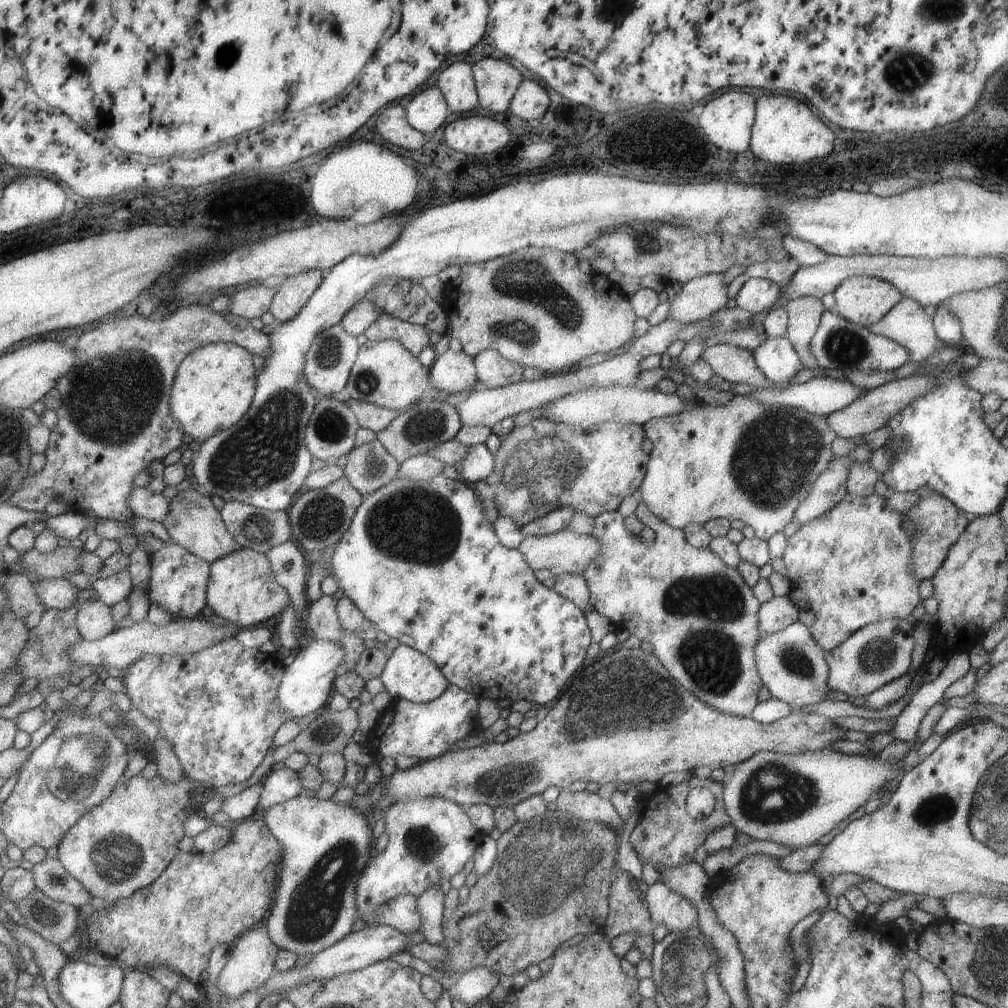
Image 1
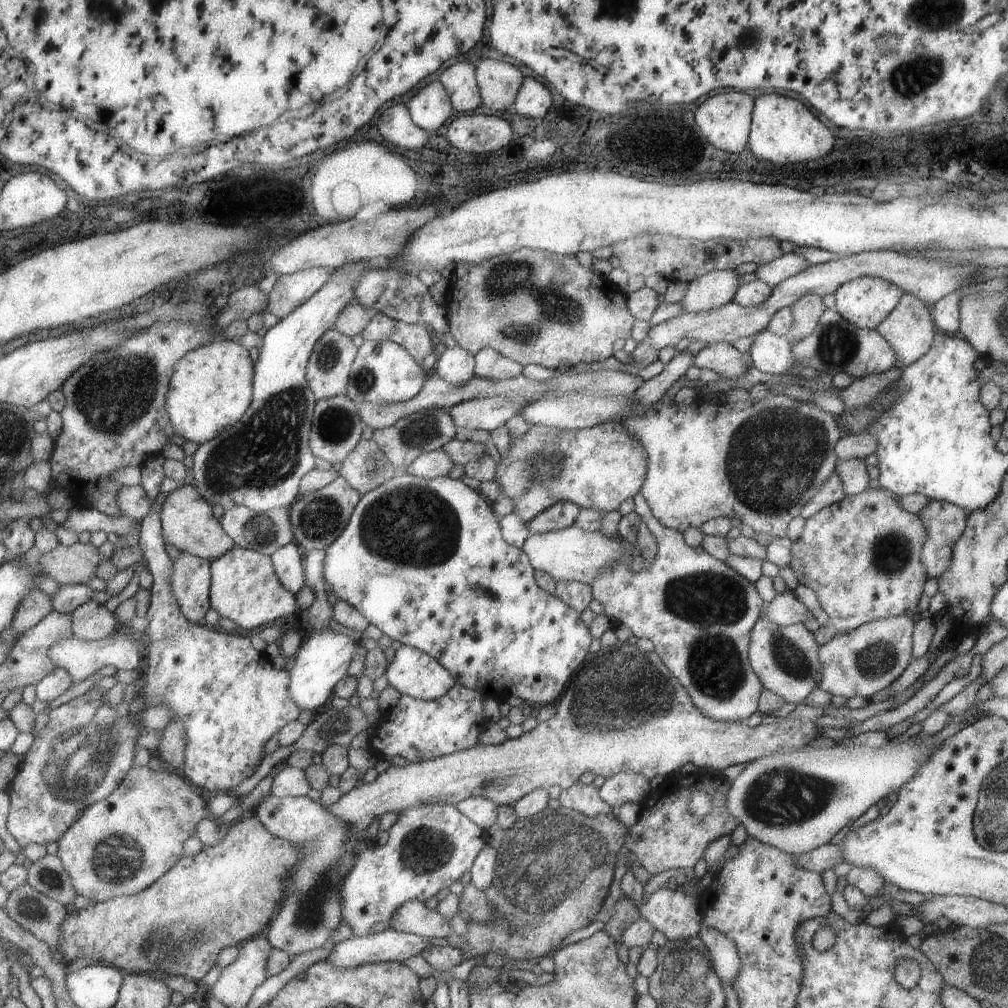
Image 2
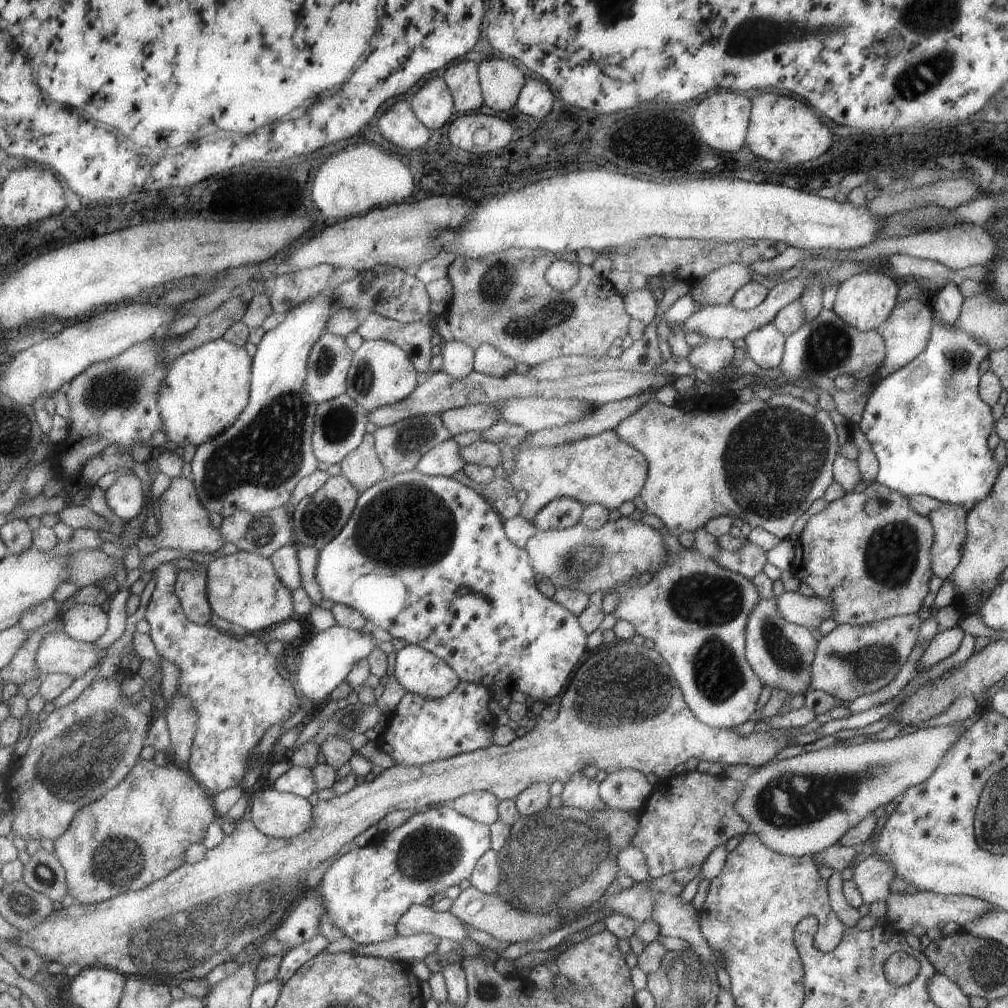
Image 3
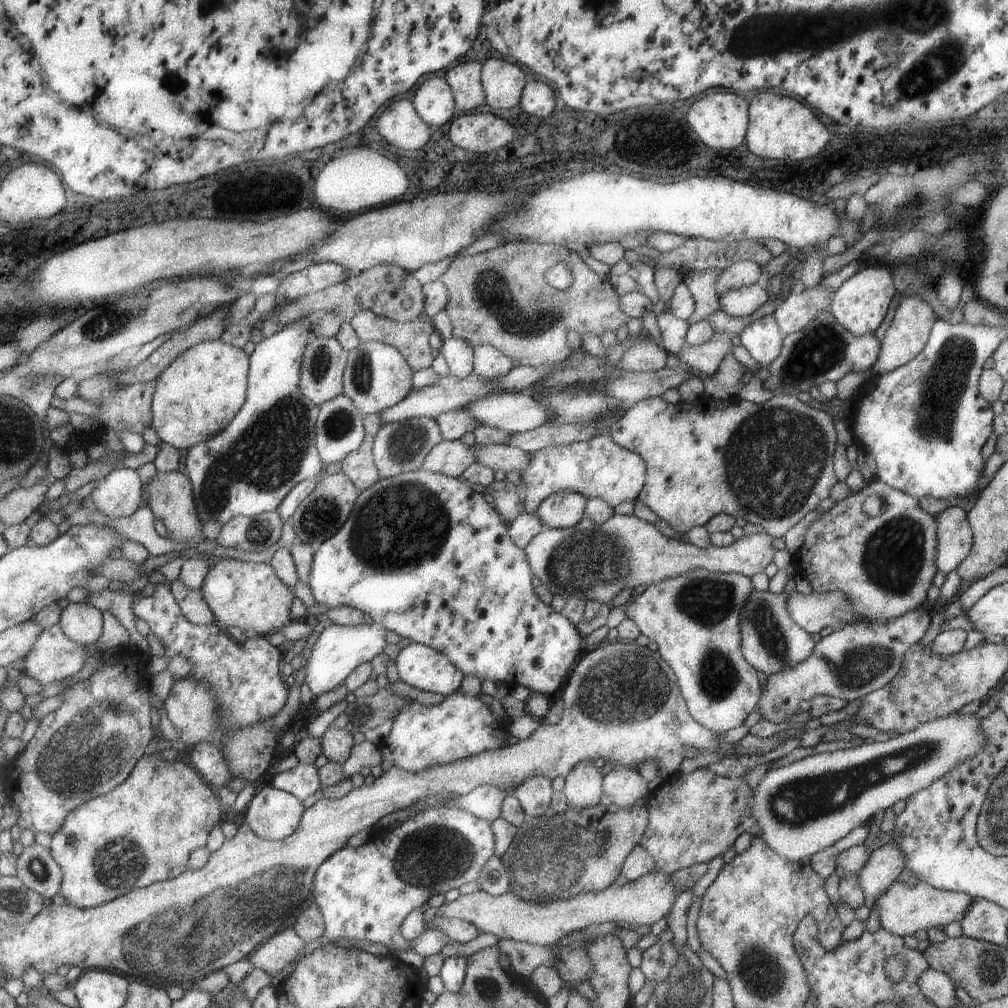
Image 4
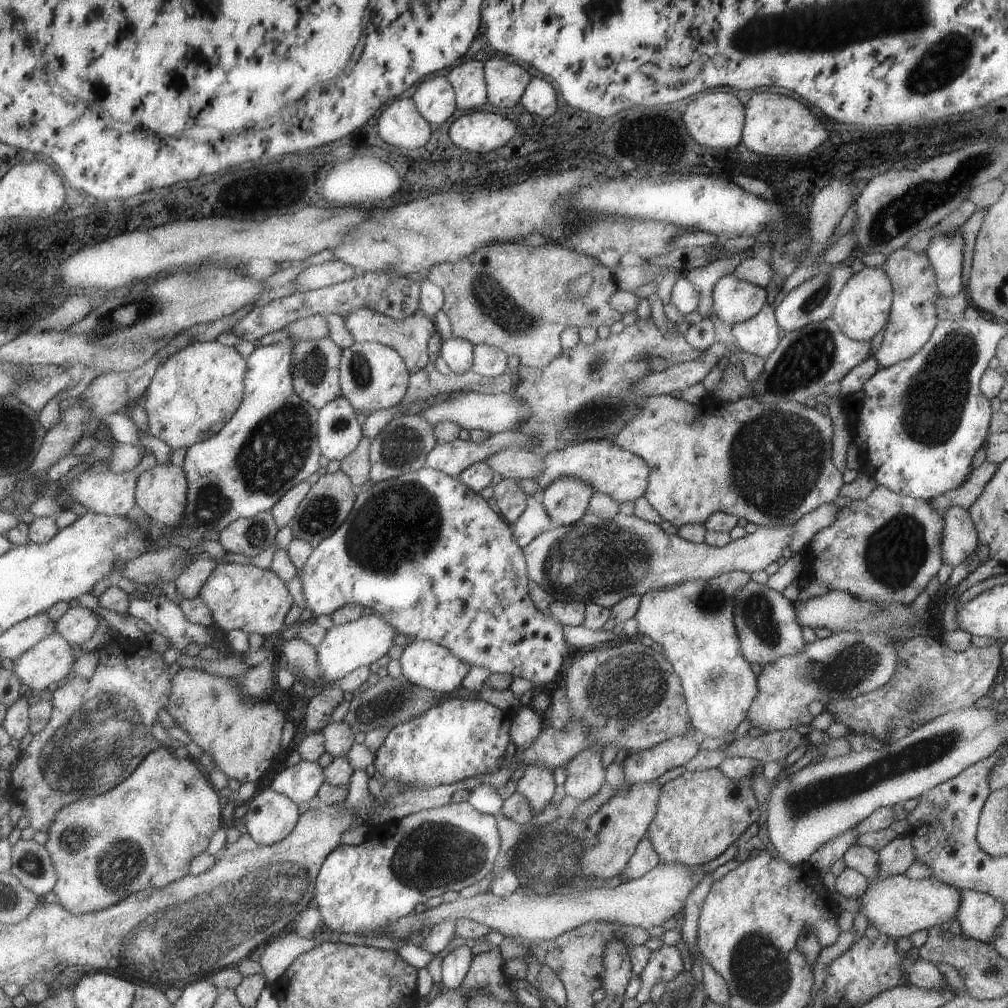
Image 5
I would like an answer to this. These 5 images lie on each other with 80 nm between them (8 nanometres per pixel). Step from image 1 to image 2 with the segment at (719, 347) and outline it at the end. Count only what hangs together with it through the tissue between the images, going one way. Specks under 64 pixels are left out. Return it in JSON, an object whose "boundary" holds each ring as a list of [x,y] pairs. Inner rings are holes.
{"boundary":[[[719,341],[700,348],[692,356],[692,366],[712,370],[725,378],[738,378],[746,372],[745,366],[752,363],[746,355],[747,352],[738,352],[732,343]]]}

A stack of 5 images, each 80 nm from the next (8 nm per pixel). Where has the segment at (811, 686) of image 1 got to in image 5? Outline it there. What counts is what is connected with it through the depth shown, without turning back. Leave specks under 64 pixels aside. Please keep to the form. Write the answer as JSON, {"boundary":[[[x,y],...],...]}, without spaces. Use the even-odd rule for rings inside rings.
{"boundary":[[[749,579],[743,586],[734,590],[733,603],[733,624],[739,639],[740,651],[743,658],[751,664],[766,665],[774,663],[783,653],[787,655],[795,654],[800,651],[806,644],[801,637],[801,626],[796,621],[793,612],[793,602],[789,602],[780,592],[771,590],[766,584],[760,585],[753,579]]]}

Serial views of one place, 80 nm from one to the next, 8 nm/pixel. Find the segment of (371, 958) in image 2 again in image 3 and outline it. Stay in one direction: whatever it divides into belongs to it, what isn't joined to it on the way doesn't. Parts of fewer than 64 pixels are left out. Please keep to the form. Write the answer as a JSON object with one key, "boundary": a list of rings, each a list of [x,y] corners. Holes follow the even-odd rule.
{"boundary":[[[397,934],[391,940],[383,942],[362,944],[359,948],[351,950],[357,956],[377,956],[385,960],[407,963],[411,960],[420,960],[437,950],[438,939],[431,934],[417,934],[402,936]]]}

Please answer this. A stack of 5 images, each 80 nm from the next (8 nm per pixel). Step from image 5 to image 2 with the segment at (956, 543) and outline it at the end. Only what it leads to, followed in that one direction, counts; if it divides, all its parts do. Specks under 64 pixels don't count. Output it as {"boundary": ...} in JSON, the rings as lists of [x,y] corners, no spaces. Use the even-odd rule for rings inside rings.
{"boundary":[[[930,500],[918,513],[926,526],[920,559],[927,578],[937,579],[949,568],[952,548],[966,525],[968,513],[959,506]]]}

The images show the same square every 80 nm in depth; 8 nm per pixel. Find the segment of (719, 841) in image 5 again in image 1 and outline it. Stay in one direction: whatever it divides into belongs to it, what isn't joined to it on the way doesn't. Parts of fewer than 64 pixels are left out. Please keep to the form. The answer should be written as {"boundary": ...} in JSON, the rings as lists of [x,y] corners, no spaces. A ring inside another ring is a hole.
{"boundary":[[[696,772],[689,780],[679,784],[666,784],[659,782],[654,791],[651,791],[647,796],[641,799],[642,807],[640,815],[631,834],[629,834],[629,844],[631,844],[638,860],[643,863],[649,863],[653,866],[683,866],[687,862],[693,860],[693,853],[697,850],[697,846],[701,845],[705,836],[711,830],[717,830],[721,826],[729,824],[729,816],[725,813],[722,802],[723,782],[713,782],[709,780],[704,772]],[[693,788],[705,788],[713,794],[715,805],[707,818],[695,820],[687,814],[686,797]]]}

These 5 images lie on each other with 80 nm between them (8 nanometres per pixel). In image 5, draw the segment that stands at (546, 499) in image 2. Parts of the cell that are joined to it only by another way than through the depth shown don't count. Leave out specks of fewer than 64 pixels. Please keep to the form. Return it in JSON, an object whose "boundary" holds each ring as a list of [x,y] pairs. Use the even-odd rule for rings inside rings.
{"boundary":[[[597,439],[592,441],[583,441],[582,443],[569,443],[562,449],[549,451],[543,456],[544,469],[537,479],[533,479],[540,488],[544,489],[552,480],[557,477],[577,477],[590,487],[594,492],[602,492],[617,501],[620,505],[623,501],[633,502],[636,498],[643,496],[647,483],[649,467],[642,458],[636,454],[621,448],[619,445],[609,439]]]}

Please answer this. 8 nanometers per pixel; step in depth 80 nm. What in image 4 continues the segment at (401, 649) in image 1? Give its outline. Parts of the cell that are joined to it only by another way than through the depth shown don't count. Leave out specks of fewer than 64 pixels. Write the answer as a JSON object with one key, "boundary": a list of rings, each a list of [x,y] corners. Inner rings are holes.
{"boundary":[[[411,643],[396,658],[399,680],[424,692],[447,696],[456,692],[463,672],[443,653],[429,646]]]}

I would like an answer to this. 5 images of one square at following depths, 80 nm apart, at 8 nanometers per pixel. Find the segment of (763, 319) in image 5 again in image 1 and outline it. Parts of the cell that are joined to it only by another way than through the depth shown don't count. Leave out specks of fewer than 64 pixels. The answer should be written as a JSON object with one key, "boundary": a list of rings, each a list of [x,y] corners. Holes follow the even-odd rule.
{"boundary":[[[767,335],[751,352],[757,368],[775,385],[787,385],[803,368],[793,346],[785,338]]]}

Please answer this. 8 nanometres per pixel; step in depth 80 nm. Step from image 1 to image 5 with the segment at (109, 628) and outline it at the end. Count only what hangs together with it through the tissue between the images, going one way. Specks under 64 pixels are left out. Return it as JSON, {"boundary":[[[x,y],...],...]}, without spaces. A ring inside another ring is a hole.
{"boundary":[[[85,607],[70,608],[68,613],[56,622],[57,631],[59,631],[67,642],[78,646],[87,642],[99,626],[97,616],[91,612],[91,609]]]}

